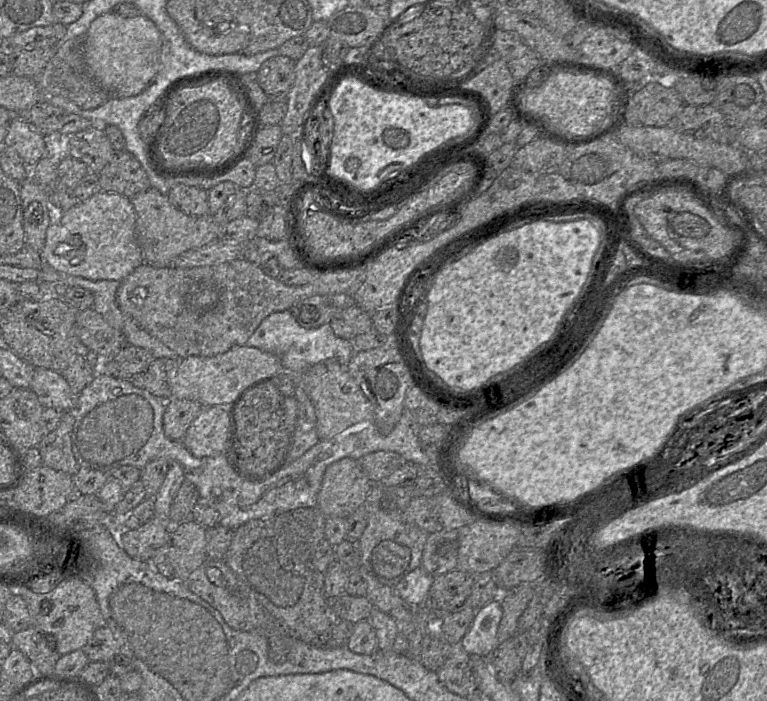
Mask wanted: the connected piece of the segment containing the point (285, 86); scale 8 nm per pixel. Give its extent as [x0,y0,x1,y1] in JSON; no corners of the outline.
[257,55,295,95]

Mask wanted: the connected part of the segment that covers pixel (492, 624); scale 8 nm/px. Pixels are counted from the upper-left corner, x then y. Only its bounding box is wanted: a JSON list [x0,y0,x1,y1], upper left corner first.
[460,600,502,662]

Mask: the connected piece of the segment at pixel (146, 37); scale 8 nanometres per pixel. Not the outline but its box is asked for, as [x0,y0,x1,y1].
[84,12,163,98]

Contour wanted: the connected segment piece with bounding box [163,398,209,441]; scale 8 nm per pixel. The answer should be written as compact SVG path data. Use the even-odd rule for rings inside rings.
M170 398L167 400L163 415L163 428L166 437L182 441L190 424L204 407L209 406L186 399Z

